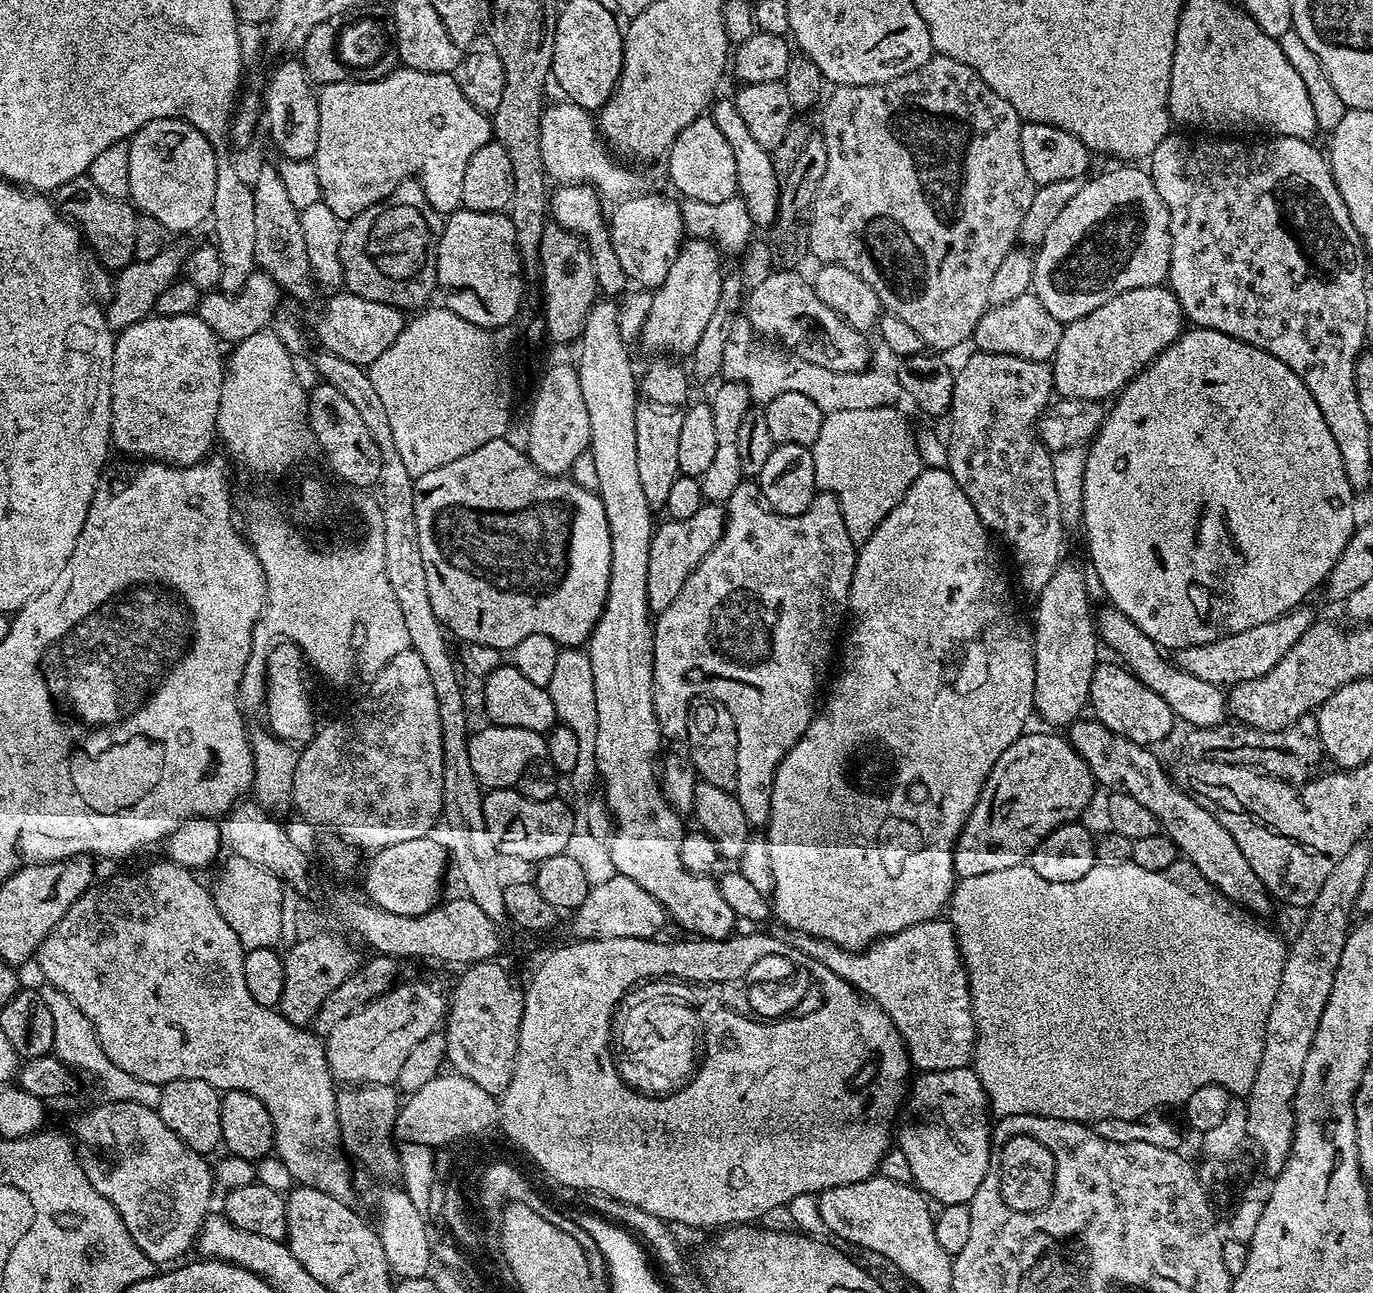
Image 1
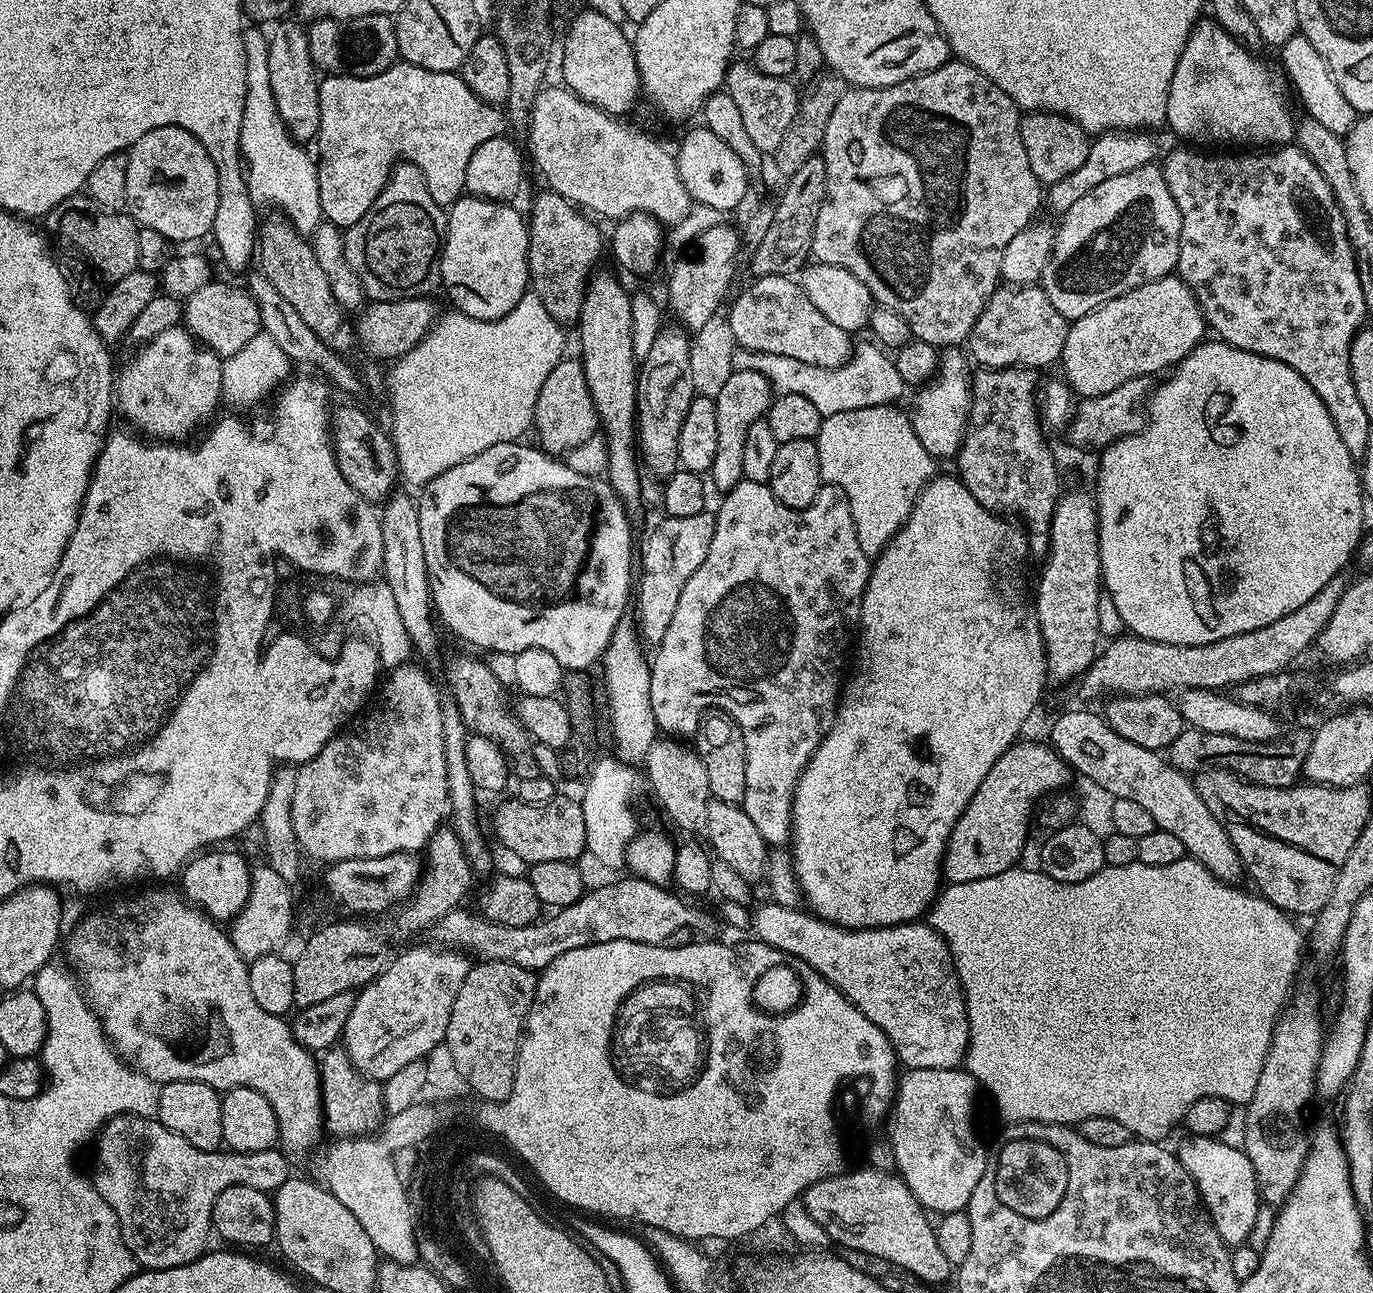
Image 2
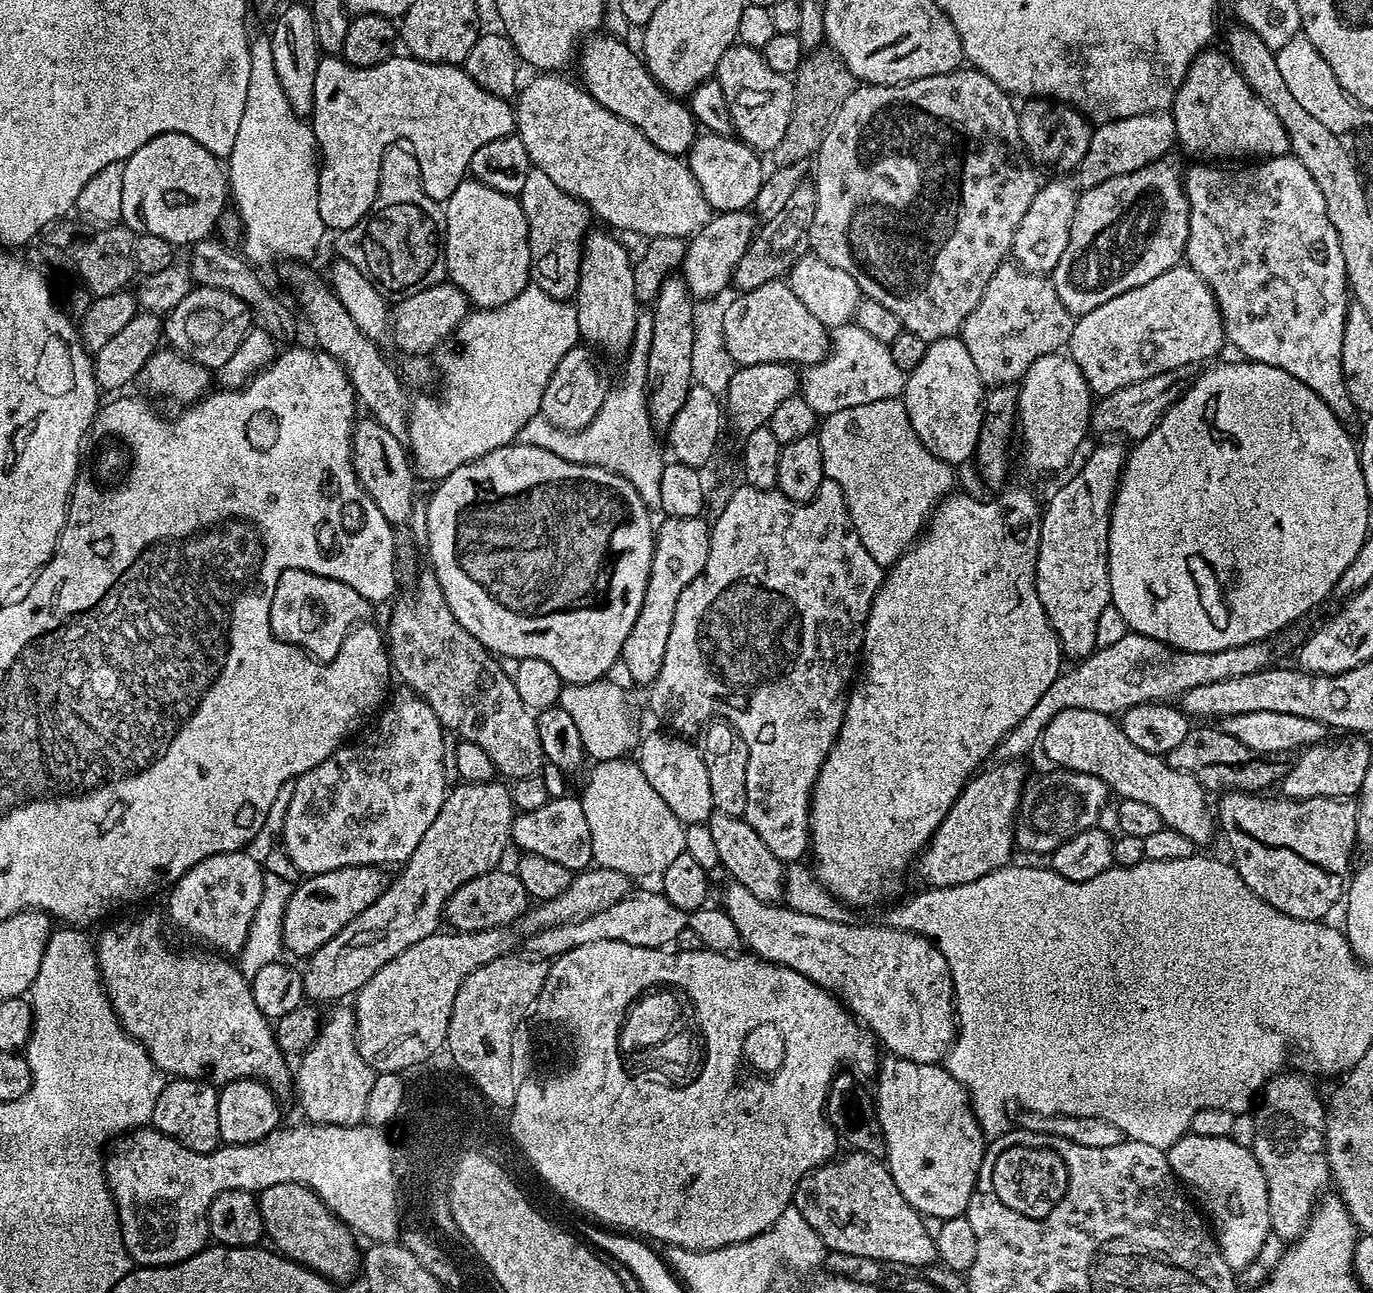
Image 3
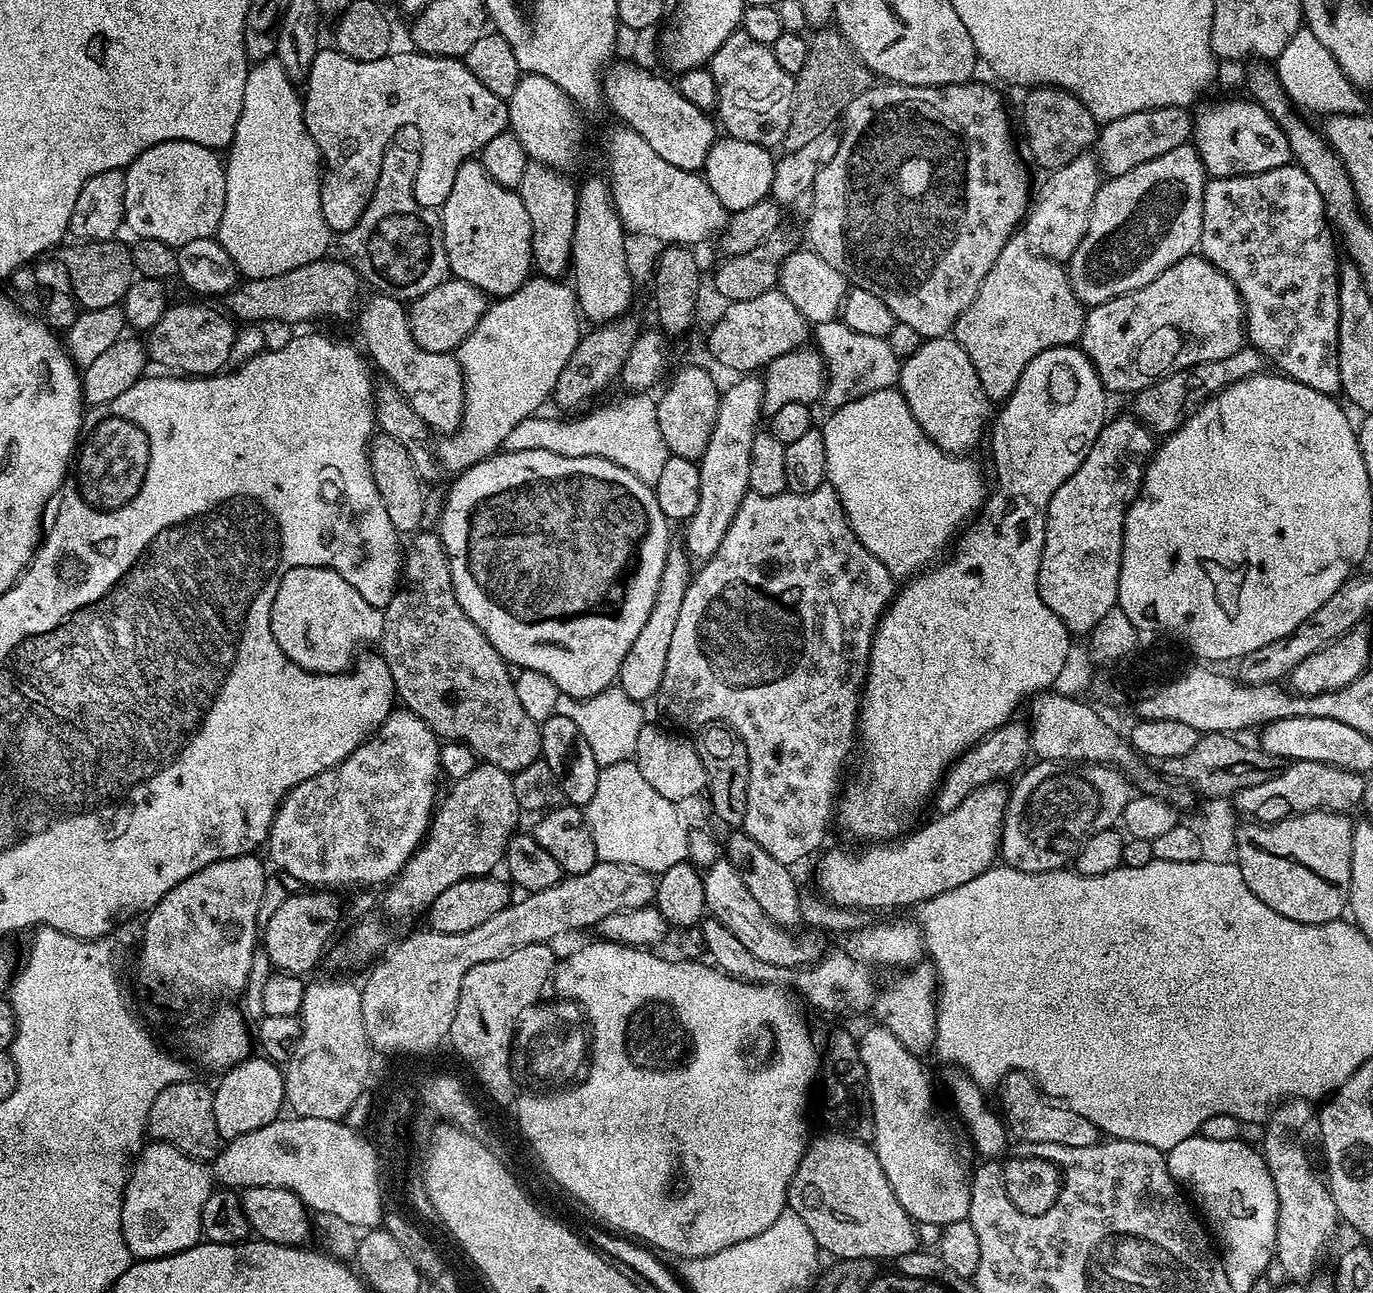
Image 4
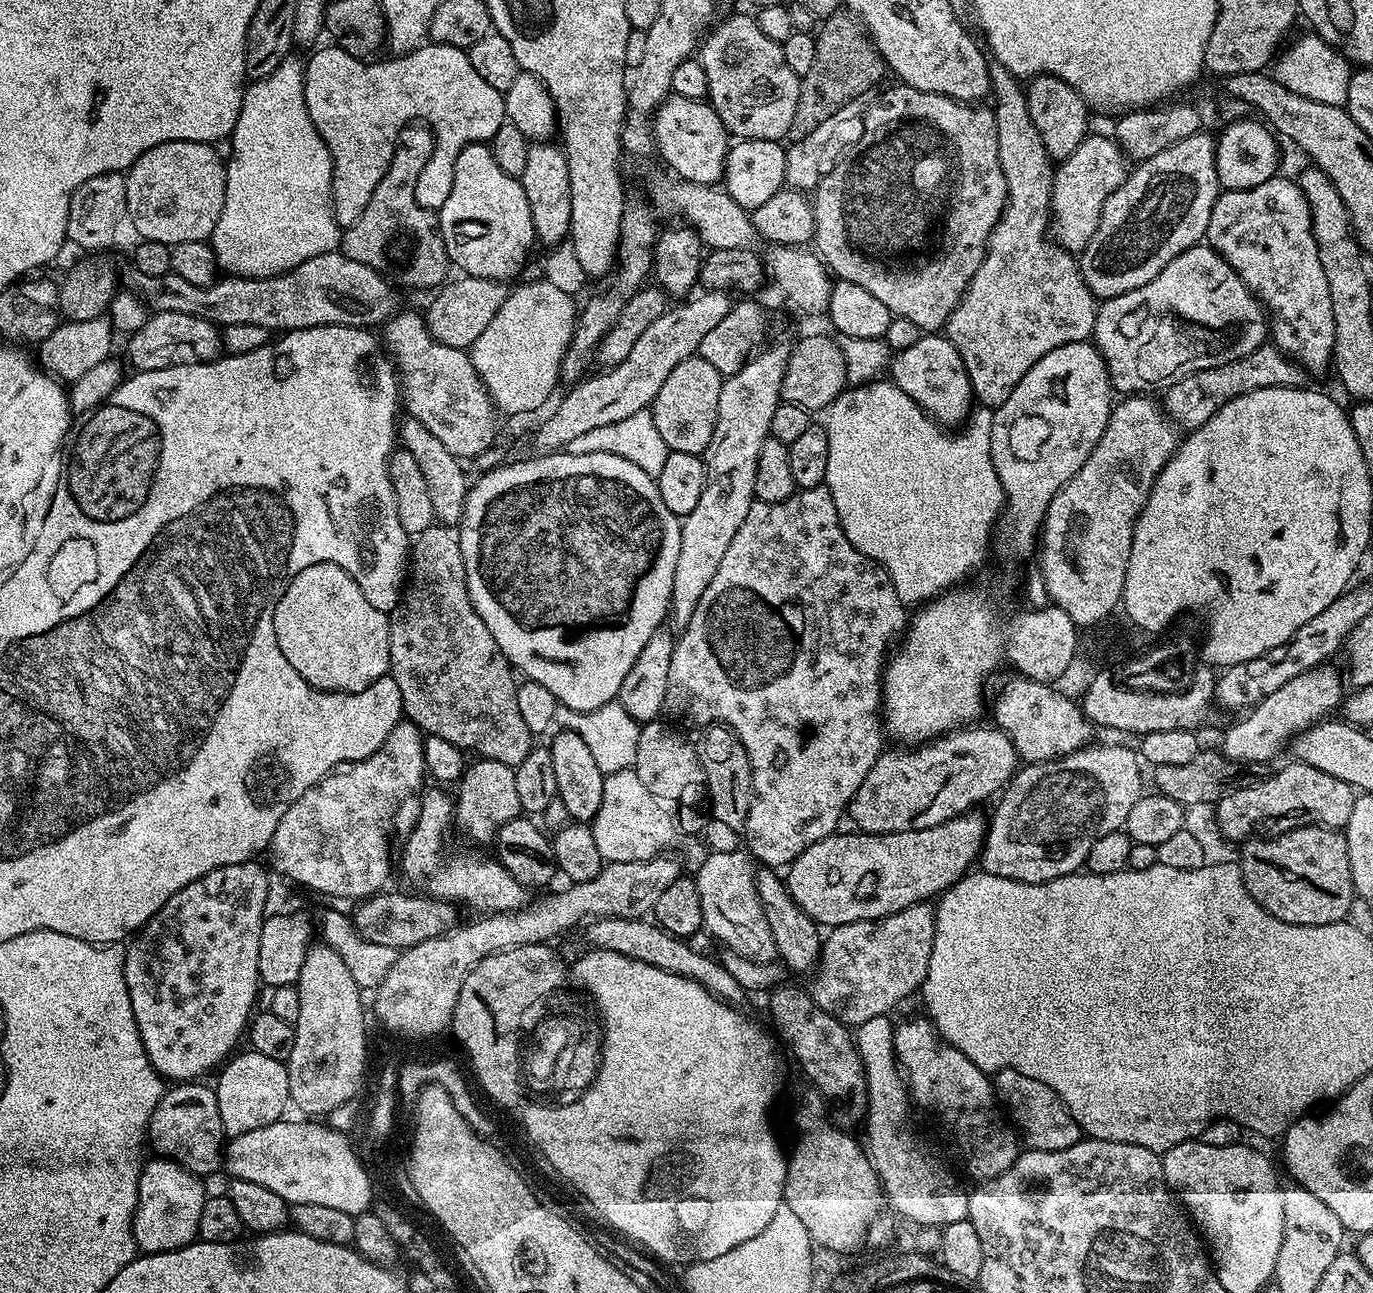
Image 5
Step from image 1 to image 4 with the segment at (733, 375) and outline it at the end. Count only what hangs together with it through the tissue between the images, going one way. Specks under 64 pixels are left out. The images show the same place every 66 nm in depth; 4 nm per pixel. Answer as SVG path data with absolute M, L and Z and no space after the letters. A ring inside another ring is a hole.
M831 320L815 325L812 338L826 365L823 401L831 409L856 401L877 390L893 388L898 384L901 361L890 349L886 338L875 338L851 330L844 321Z

